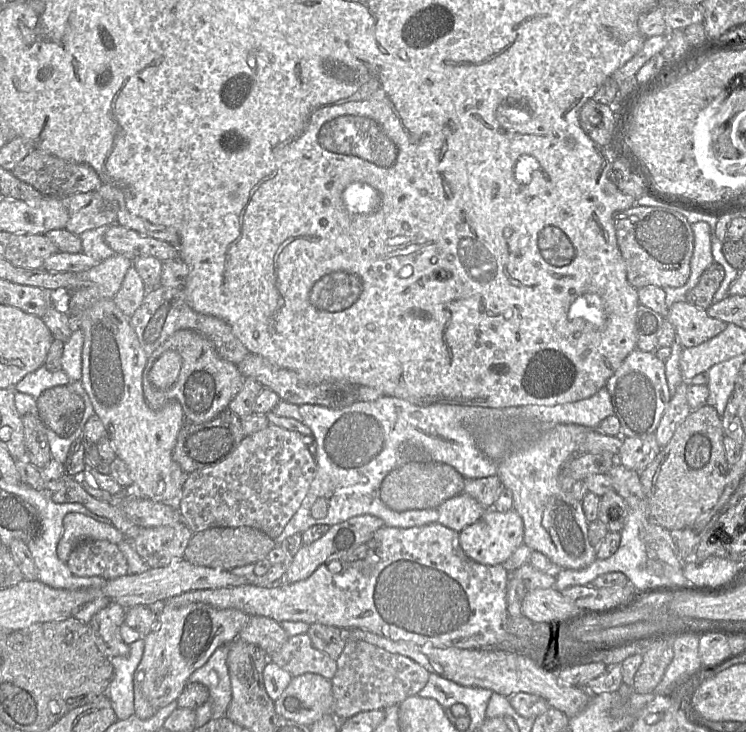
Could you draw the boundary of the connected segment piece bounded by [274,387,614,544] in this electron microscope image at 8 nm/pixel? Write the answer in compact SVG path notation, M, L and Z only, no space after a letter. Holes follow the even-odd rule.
M605 387L589 398L555 406L525 405L491 408L449 403L413 404L398 397L381 396L373 401L357 401L342 409L332 409L316 404L303 404L299 406L299 410L303 417L302 422L311 429L316 441L315 460L317 471L299 509L287 523L282 533L274 539L277 544L296 533L303 533L314 525L326 524L333 526L354 516L364 514L376 516L383 520L384 525L398 528L424 526L438 522L438 508L395 511L387 507L381 500L380 487L385 476L394 468L407 463L403 457L404 447L423 449L425 453L430 455L431 461L452 466L466 479L484 478L496 475L497 465L482 452L478 445L477 435L481 430L509 427L512 430L512 441L520 444L520 440L537 437L542 432L559 424L576 424L589 429L596 429L604 419L614 414L611 396ZM319 498L327 499L329 510L325 517L316 519L311 515L311 507Z

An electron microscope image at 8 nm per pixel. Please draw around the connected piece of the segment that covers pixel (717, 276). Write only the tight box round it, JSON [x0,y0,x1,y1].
[686,262,725,310]

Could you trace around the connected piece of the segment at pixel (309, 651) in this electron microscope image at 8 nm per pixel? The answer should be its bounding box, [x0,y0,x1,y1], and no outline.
[269,632,337,680]

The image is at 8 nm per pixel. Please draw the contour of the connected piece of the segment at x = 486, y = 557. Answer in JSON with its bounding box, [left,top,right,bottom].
[459,509,524,565]

